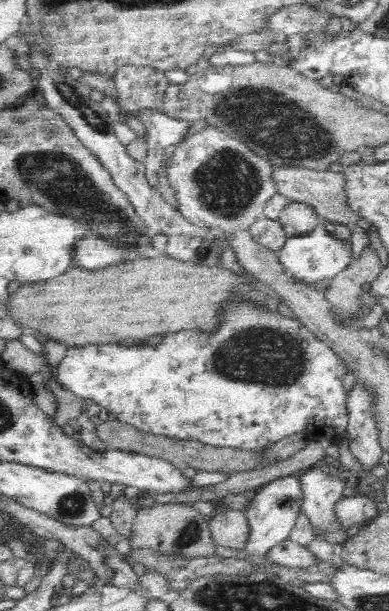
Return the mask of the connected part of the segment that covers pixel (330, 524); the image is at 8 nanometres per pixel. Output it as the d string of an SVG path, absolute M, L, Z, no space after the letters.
M311 467L299 474L303 482L303 515L309 519L313 531L318 535L317 539L341 545L347 539L347 530L339 524L339 516L335 512L337 501L342 497L342 490L347 481L339 477L331 477L319 467Z

